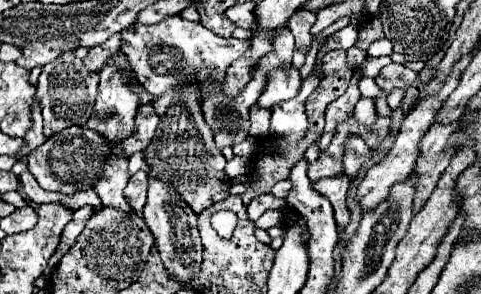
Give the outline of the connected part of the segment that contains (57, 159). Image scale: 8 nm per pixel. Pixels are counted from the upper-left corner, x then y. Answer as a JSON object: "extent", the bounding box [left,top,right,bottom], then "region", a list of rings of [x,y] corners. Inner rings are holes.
{"extent":[27,126,107,194],"region":[[[71,126],[47,138],[45,144],[33,150],[27,160],[29,160],[29,172],[35,176],[37,184],[43,190],[75,194],[79,190],[93,188],[93,184],[99,180],[103,162],[107,160],[107,142],[93,130]]]}

